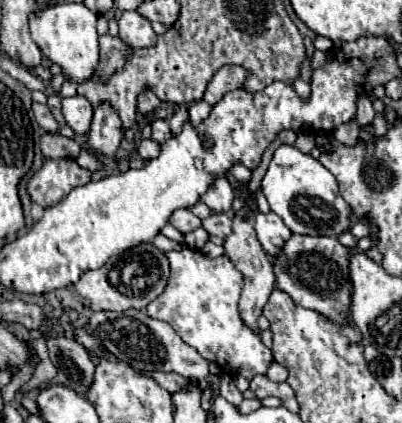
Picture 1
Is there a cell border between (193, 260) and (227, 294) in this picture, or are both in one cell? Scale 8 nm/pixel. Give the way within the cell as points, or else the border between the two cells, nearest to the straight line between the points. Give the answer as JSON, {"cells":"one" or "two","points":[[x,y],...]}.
{"cells":"one","points":[[207,279]]}

